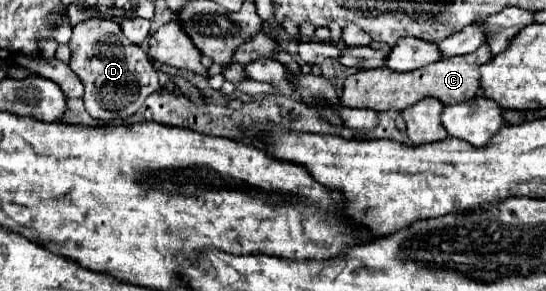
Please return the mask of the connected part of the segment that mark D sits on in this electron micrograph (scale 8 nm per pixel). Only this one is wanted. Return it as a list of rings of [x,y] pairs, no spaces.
[[[91,18],[87,22],[81,22],[77,26],[73,26],[73,36],[69,40],[69,48],[71,48],[71,70],[75,70],[75,74],[79,76],[79,80],[85,86],[85,108],[93,118],[111,122],[111,120],[125,120],[131,114],[135,114],[141,104],[145,102],[145,98],[151,92],[159,90],[159,80],[157,80],[157,72],[151,64],[151,60],[147,58],[145,50],[141,46],[131,44],[123,32],[121,26],[113,20],[105,20],[105,18]]]

